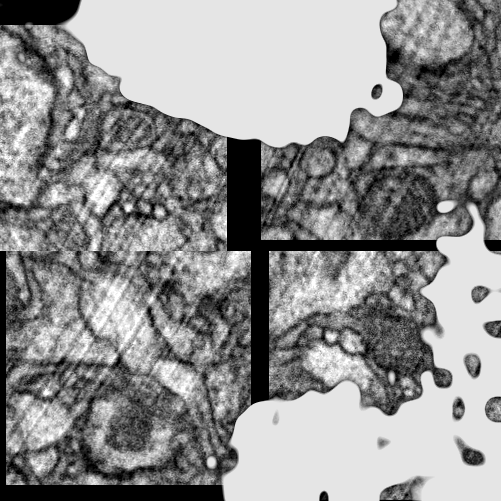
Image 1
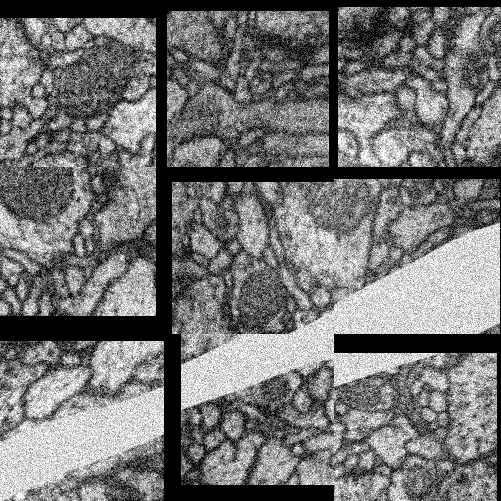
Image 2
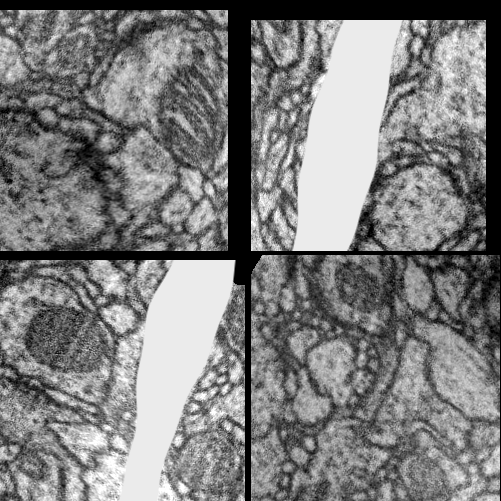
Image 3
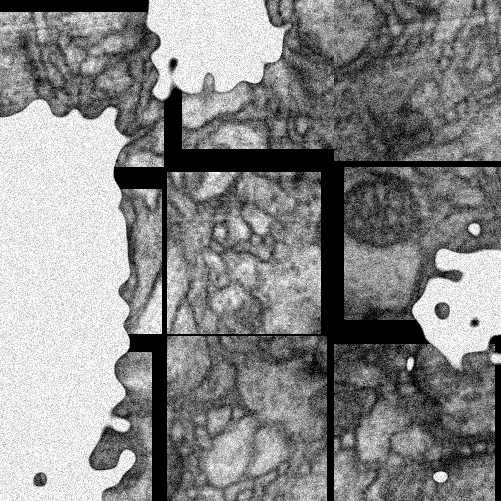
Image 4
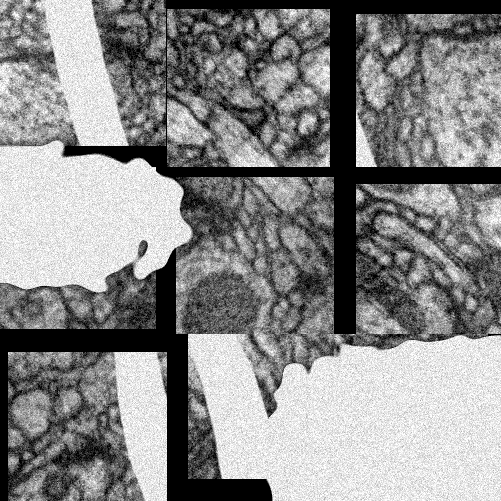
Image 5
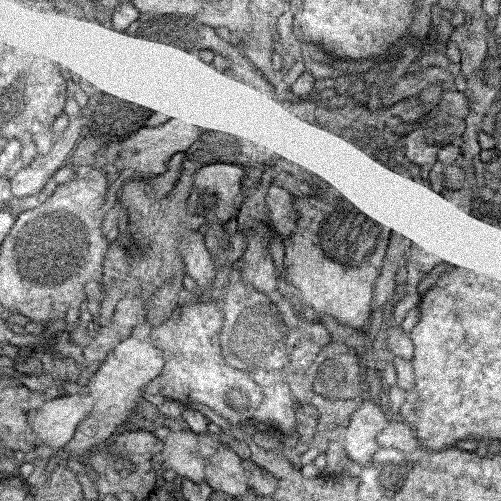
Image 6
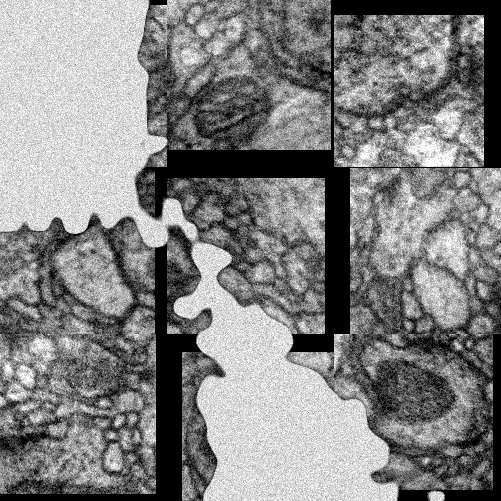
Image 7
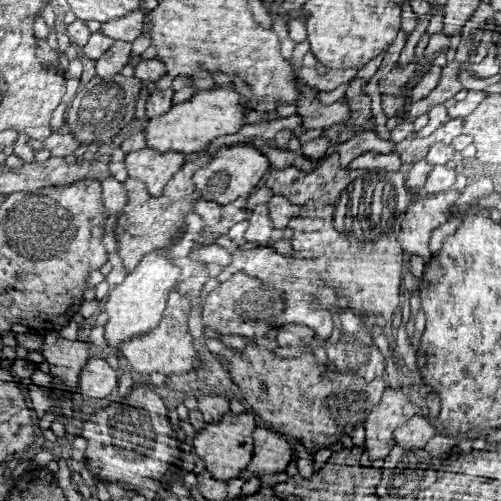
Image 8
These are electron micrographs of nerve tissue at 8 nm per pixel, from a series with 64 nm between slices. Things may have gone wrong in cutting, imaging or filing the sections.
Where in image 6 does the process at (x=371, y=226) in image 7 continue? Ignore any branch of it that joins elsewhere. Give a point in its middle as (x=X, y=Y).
(x=308, y=350)

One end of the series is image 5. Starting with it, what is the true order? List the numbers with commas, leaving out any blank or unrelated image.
5, 6, 2, 1, 3, 8, 4, 7

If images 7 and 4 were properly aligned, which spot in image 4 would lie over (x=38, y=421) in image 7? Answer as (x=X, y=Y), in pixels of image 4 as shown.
(x=51, y=76)

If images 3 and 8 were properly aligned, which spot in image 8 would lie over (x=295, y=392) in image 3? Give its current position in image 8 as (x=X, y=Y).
(x=258, y=475)

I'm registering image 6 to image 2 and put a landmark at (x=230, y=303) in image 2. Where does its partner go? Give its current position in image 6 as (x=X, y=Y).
(x=221, y=334)

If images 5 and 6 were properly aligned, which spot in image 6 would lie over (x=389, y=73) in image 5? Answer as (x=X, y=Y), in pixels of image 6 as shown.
(x=379, y=432)

